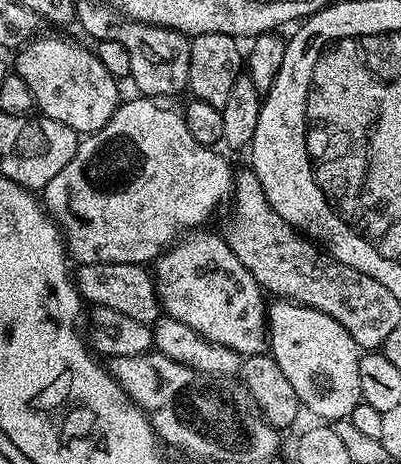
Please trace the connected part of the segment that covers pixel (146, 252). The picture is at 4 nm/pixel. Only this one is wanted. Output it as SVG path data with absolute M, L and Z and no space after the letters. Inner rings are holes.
M148 96L136 97L122 101L103 128L84 135L75 156L67 160L67 168L45 185L43 205L60 226L74 263L152 263L186 232L204 227L221 202L230 201L234 193L235 170L223 155L216 154L214 147L199 144L178 111L176 114Z

